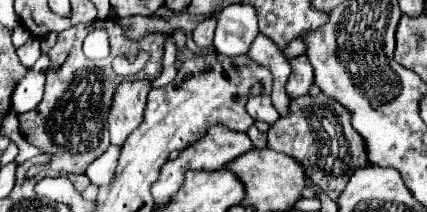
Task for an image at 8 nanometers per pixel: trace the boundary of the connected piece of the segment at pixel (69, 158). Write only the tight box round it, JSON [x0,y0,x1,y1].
[18,19,166,173]

